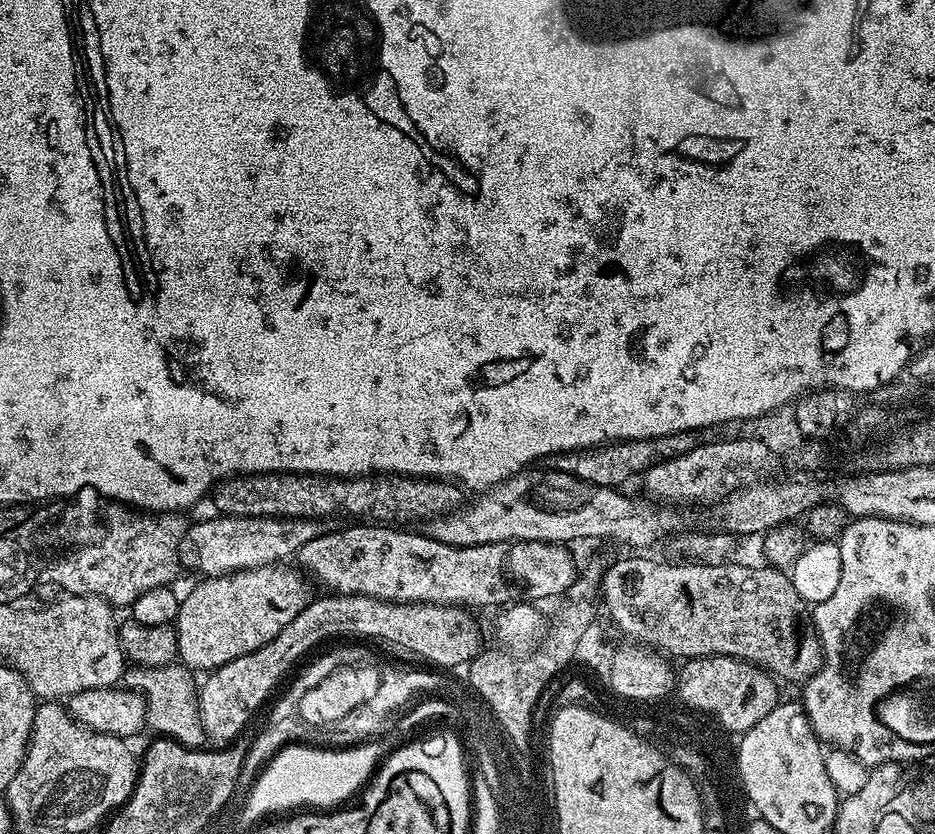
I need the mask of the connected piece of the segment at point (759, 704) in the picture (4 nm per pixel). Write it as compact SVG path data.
M693 656L681 677L685 699L719 713L720 719L728 727L745 728L748 732L758 722L762 722L762 718L770 714L770 710L774 710L778 703L777 681L772 673L733 656Z

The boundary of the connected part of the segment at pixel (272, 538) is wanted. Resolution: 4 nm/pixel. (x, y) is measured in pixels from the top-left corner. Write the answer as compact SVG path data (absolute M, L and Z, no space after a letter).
M213 515L213 520L204 520L201 524L193 523L188 529L186 543L182 548L182 560L192 568L204 572L205 577L224 576L227 572L240 572L243 568L257 568L266 564L287 561L287 556L295 557L306 542L318 538L329 531L330 524L324 518L306 516L226 516Z

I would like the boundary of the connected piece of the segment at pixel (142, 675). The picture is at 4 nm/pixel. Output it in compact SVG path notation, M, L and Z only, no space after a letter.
M179 662L153 668L128 666L124 669L122 684L123 687L133 688L143 694L145 702L148 703L149 729L153 728L161 737L177 740L190 748L198 748L205 743L206 737L204 727L200 724L198 680L192 676L195 676L193 669L185 668Z

